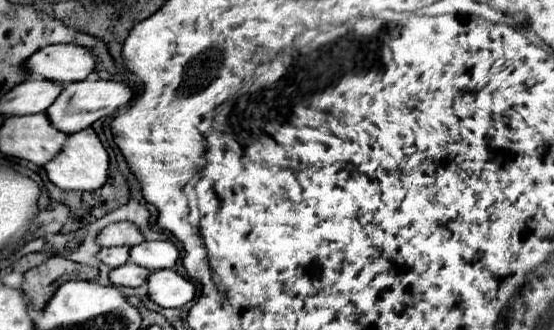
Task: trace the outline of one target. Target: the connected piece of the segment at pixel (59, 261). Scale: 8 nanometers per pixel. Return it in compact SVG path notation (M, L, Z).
M55 255L55 257L49 257L45 263L41 263L39 267L25 273L23 291L31 297L33 309L43 311L45 305L49 303L51 295L55 295L55 291L59 289L61 283L71 281L71 279L95 281L97 275L99 275L99 269L95 269L95 267L71 263L69 259Z

